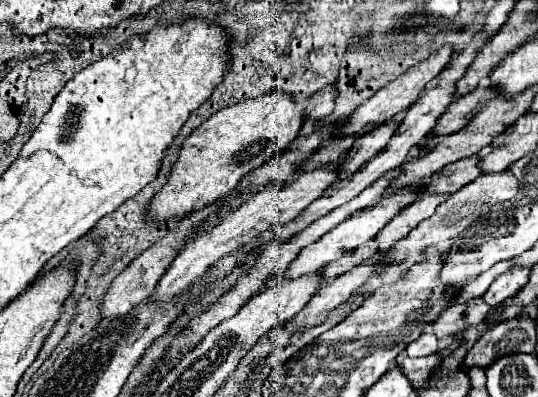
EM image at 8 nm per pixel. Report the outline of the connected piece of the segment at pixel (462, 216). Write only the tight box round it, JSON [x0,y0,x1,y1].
[378,171,518,267]

